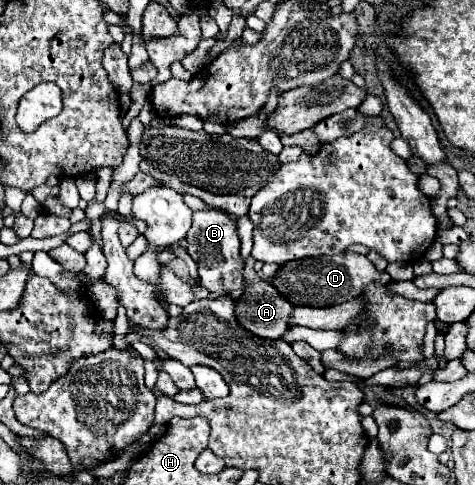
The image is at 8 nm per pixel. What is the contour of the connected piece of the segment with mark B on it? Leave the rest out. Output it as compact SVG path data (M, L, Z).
M207 206L205 210L193 212L193 224L187 232L187 252L199 268L199 284L211 290L211 298L229 292L233 300L243 292L243 260L239 256L239 236L237 236L237 216L223 212L221 208Z

